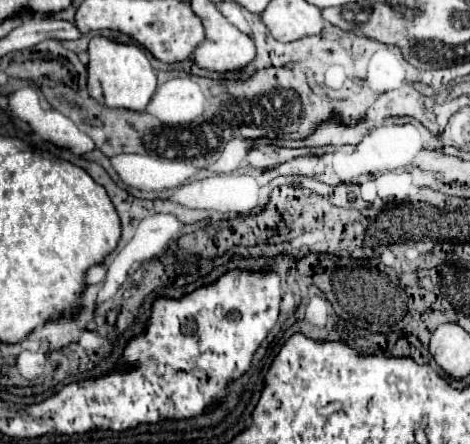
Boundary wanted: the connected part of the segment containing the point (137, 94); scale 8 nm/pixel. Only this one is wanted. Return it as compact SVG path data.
M95 36L89 42L89 64L87 64L87 88L93 100L109 108L127 108L143 112L157 88L157 76L147 60L147 54L137 44L117 44L113 40Z

